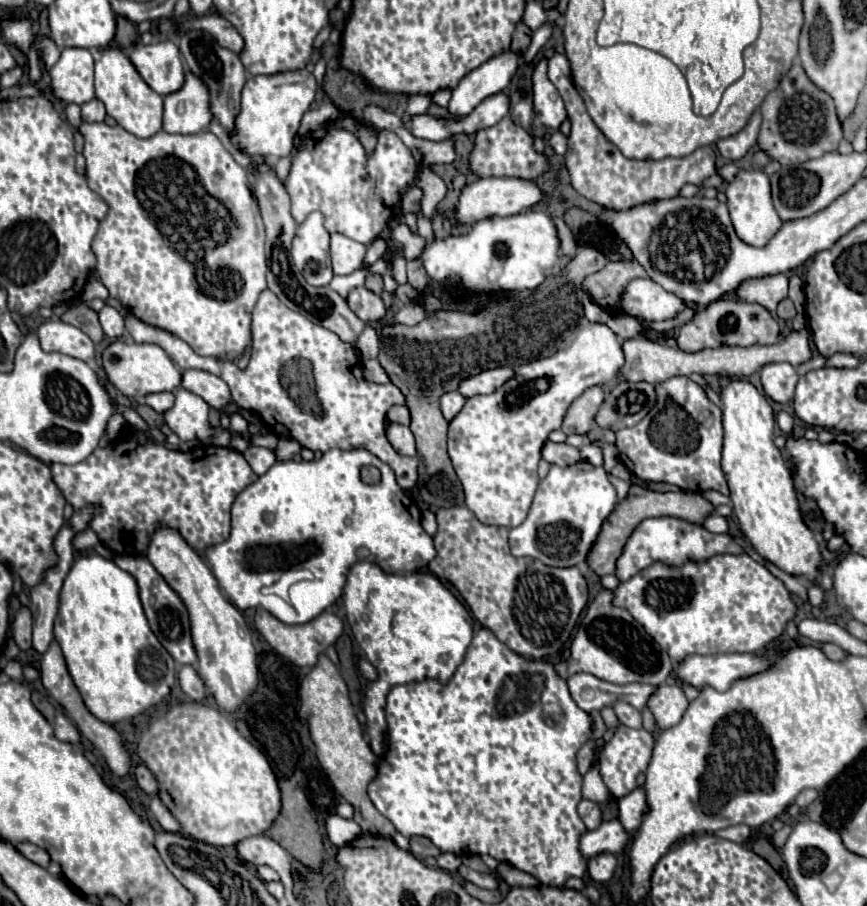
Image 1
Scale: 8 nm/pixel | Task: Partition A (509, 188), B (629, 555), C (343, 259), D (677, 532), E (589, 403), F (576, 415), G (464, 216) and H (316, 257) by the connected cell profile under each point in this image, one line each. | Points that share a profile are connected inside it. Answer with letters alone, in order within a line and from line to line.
A G
B D
C
E F
H

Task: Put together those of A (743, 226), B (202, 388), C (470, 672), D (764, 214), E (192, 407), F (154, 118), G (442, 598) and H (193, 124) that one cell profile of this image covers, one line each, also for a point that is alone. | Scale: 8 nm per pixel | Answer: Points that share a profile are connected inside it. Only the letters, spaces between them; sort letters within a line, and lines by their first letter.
A D
B
C
E
F
G
H

